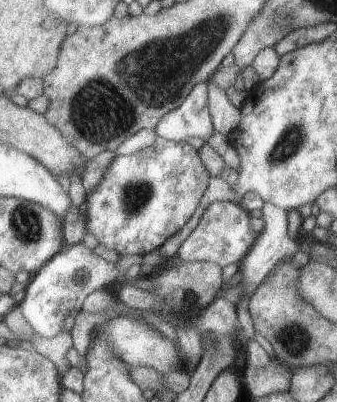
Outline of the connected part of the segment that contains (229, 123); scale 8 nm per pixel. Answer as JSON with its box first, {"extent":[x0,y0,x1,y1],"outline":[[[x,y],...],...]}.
{"extent":[208,81,241,135],"outline":[[[208,81],[208,107],[214,131],[232,135],[241,120],[241,108],[236,108],[228,99],[226,90]]]}

